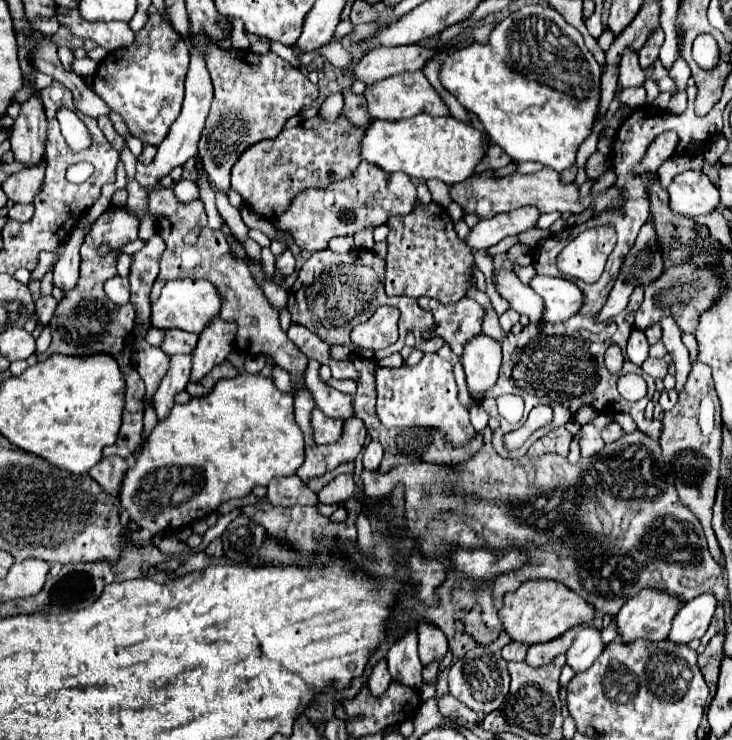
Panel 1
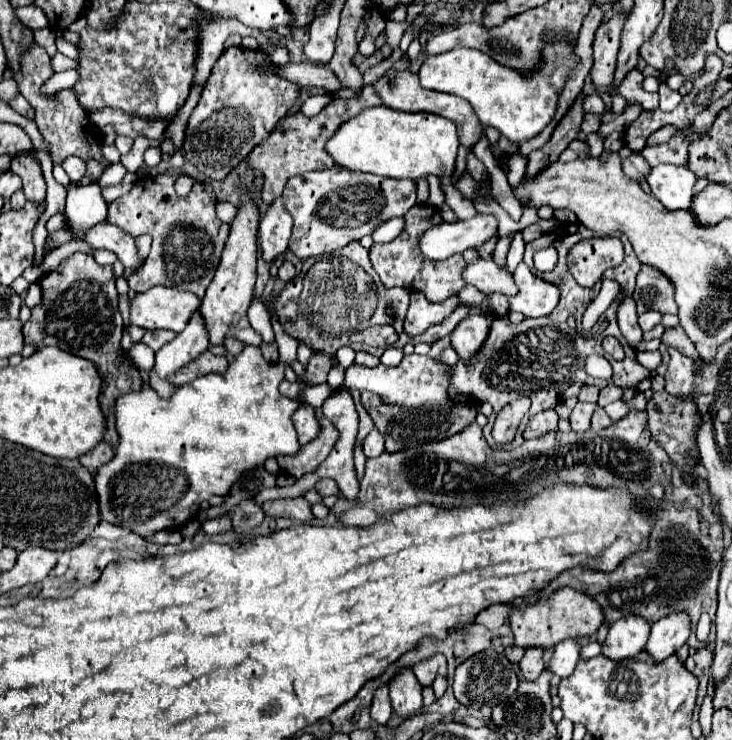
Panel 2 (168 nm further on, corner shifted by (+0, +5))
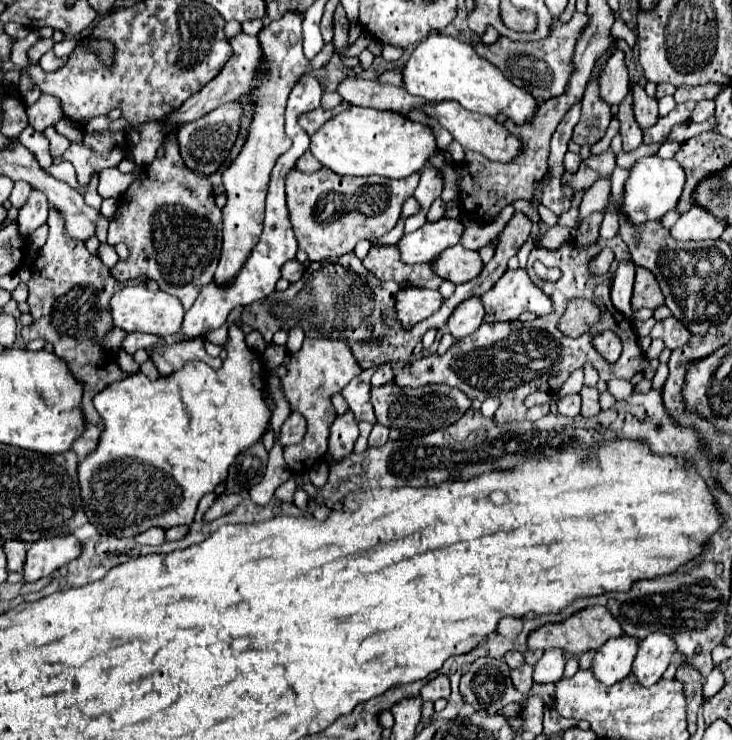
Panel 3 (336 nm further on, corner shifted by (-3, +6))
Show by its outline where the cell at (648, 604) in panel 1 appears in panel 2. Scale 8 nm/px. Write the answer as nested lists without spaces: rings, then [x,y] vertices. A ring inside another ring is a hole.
[[[628,615],[610,625],[610,633],[602,645],[602,653],[614,661],[638,655],[650,637],[652,623],[638,615]]]

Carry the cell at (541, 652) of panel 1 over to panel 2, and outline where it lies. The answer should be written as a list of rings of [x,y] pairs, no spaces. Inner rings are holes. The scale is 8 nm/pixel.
[[[540,647],[526,649],[526,653],[520,661],[520,669],[526,679],[536,679],[546,669],[546,663],[542,657],[544,657],[544,649],[540,649]]]

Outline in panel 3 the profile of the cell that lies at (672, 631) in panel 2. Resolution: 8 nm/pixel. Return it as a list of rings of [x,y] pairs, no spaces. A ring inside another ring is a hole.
[[[661,632],[649,634],[639,642],[639,650],[633,662],[633,676],[641,686],[653,686],[661,680],[663,672],[671,664],[675,654],[675,644],[669,636],[661,636]]]

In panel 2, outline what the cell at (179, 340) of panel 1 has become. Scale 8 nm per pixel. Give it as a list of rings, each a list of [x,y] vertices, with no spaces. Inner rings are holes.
[[[154,329],[154,331],[146,331],[146,335],[142,337],[142,341],[152,347],[154,351],[158,351],[162,345],[166,345],[170,339],[174,339],[178,333],[174,331],[166,331],[166,329]]]

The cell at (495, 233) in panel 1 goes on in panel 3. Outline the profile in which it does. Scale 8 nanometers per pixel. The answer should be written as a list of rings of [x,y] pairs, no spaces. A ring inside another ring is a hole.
[[[441,218],[439,222],[427,222],[419,230],[405,234],[399,242],[401,262],[405,264],[419,264],[435,260],[441,250],[457,244],[463,234],[463,224],[459,220]]]

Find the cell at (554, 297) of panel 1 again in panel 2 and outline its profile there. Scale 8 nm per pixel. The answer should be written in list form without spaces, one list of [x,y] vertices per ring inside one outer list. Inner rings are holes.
[[[520,263],[516,267],[514,277],[518,281],[520,293],[514,297],[492,293],[486,297],[484,307],[492,307],[498,317],[508,315],[510,311],[520,311],[526,317],[544,317],[544,315],[552,313],[552,309],[560,301],[558,285],[532,275],[532,271],[526,267],[526,263]]]

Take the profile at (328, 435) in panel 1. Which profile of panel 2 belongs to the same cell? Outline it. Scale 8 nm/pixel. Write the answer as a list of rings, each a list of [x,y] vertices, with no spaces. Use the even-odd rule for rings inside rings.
[[[300,405],[300,409],[292,415],[292,421],[294,421],[294,427],[298,431],[300,445],[306,445],[306,443],[310,443],[310,441],[314,441],[318,437],[318,433],[320,433],[320,421],[316,417],[314,407]]]

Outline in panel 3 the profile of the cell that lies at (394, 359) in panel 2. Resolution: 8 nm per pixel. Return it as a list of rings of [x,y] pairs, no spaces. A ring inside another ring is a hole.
[[[383,364],[383,366],[379,366],[379,368],[375,370],[375,374],[373,374],[373,378],[371,378],[371,386],[383,386],[383,384],[387,384],[387,382],[391,382],[391,380],[393,380],[393,370],[385,368],[385,364]]]

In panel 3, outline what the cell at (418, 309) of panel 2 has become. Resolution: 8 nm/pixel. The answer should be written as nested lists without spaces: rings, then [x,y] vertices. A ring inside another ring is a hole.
[[[405,288],[395,296],[395,318],[407,330],[417,322],[429,318],[443,304],[443,296],[437,290],[423,288]]]

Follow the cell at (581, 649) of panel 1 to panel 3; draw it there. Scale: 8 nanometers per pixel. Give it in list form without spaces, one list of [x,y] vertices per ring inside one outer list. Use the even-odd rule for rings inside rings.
[[[557,648],[543,654],[543,658],[533,668],[533,682],[535,684],[549,684],[559,682],[565,668],[565,656],[563,652],[557,652]]]

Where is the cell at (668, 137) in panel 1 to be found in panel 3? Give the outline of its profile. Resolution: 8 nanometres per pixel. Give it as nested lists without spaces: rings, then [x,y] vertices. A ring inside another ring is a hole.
[[[701,100],[701,102],[697,102],[690,119],[692,122],[700,123],[711,118],[713,112],[715,112],[715,102],[713,100]]]

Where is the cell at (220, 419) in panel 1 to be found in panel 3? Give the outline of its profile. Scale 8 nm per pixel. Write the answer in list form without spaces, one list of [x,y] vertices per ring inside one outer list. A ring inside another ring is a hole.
[[[229,326],[229,340],[225,342],[223,346],[227,350],[227,358],[223,360],[223,366],[219,370],[213,370],[211,366],[205,366],[201,362],[189,362],[185,364],[183,368],[175,370],[173,376],[159,376],[157,380],[149,380],[145,374],[137,372],[133,376],[127,376],[125,380],[121,382],[113,382],[109,386],[105,386],[95,398],[93,398],[93,404],[95,404],[95,410],[99,412],[101,420],[103,420],[103,428],[101,428],[101,438],[99,438],[99,444],[97,448],[87,454],[83,460],[79,460],[77,464],[77,478],[79,478],[79,488],[81,488],[81,498],[83,498],[83,510],[89,518],[91,524],[97,526],[99,534],[111,534],[111,536],[117,536],[117,538],[133,538],[153,526],[157,528],[171,528],[171,526],[189,526],[193,522],[193,516],[197,512],[197,504],[199,500],[207,494],[207,492],[213,492],[215,486],[227,478],[227,470],[229,470],[229,464],[237,458],[239,452],[247,450],[251,444],[255,444],[257,440],[261,440],[261,436],[265,434],[267,426],[269,426],[269,418],[271,418],[271,412],[265,404],[265,398],[261,396],[261,382],[265,382],[265,368],[263,364],[257,366],[253,364],[253,352],[247,348],[245,344],[245,334],[239,326]]]

